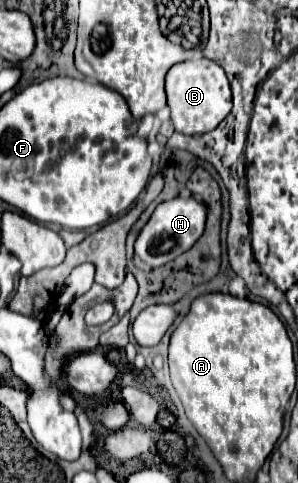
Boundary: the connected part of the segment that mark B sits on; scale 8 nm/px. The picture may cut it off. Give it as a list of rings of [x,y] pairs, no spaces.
[[[195,59],[177,63],[167,73],[167,105],[171,109],[171,121],[175,131],[183,135],[213,131],[231,111],[231,87],[221,65],[211,59]]]

